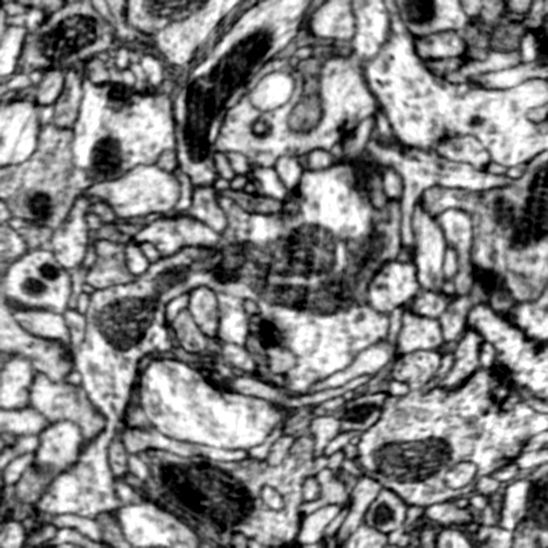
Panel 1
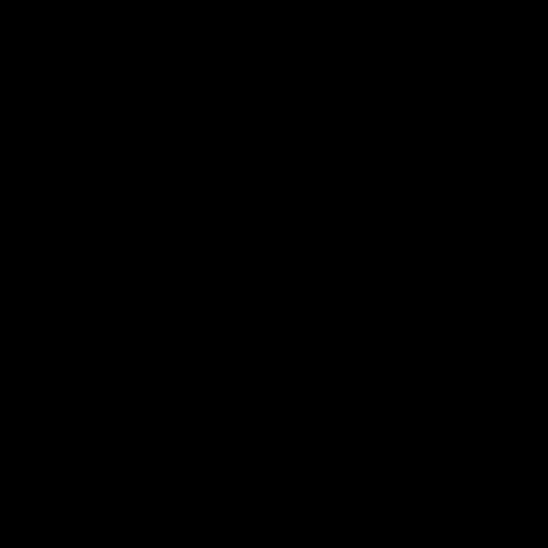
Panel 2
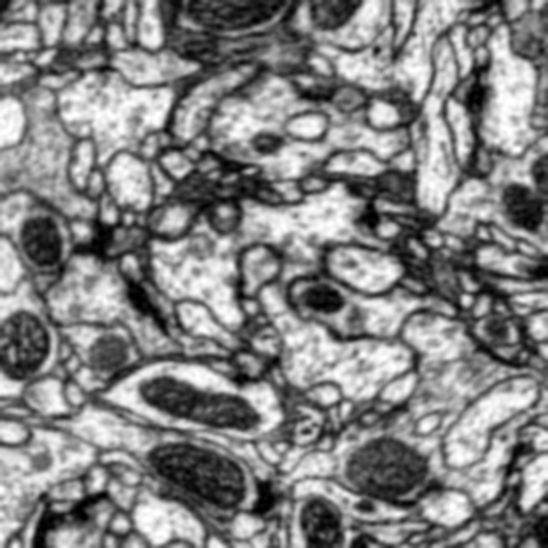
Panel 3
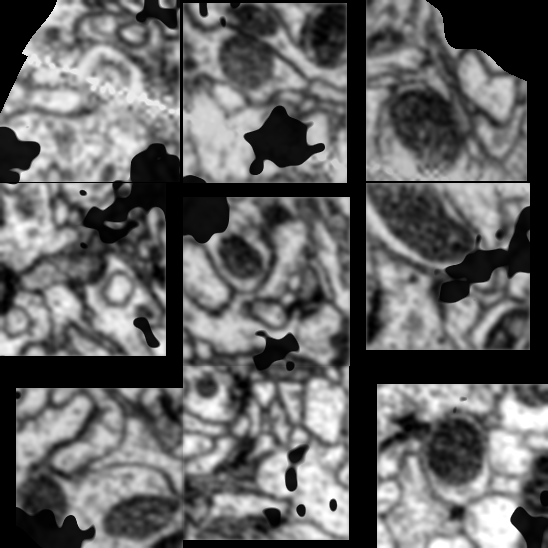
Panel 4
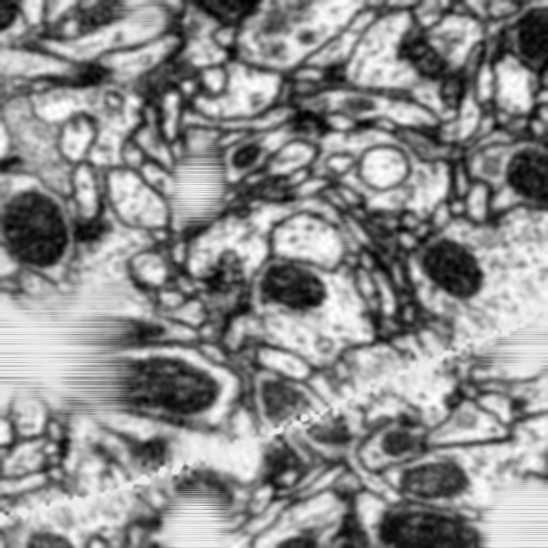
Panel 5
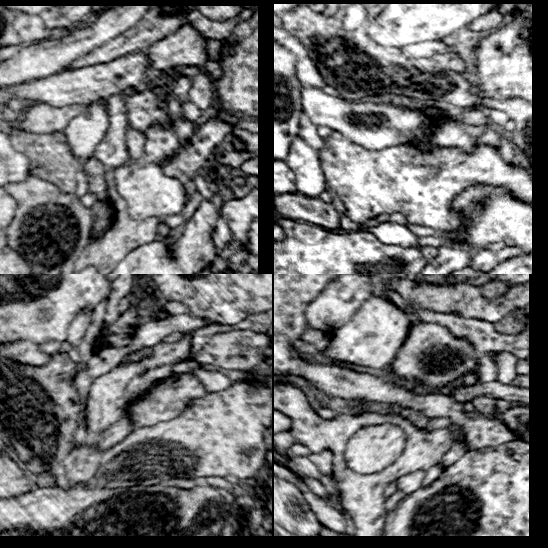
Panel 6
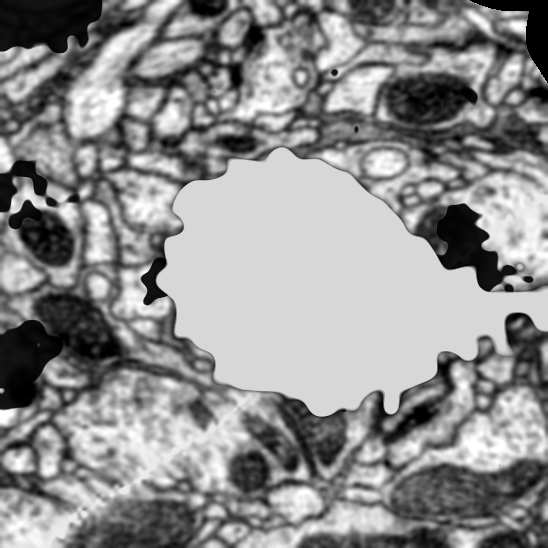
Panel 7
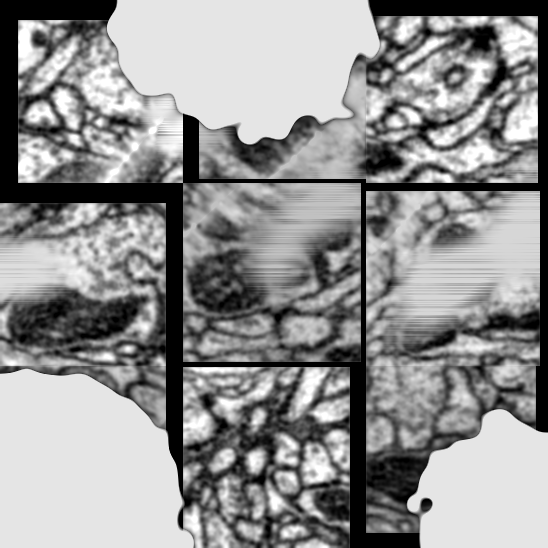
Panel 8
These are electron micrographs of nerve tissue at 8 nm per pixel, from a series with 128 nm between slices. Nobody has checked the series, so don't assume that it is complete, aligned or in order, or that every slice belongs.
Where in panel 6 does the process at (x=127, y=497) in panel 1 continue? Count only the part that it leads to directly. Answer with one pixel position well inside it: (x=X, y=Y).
(x=387, y=181)

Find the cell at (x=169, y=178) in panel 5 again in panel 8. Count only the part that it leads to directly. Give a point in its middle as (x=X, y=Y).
(x=317, y=470)

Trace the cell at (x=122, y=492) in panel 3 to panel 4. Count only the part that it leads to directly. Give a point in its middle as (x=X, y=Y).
(x=497, y=141)

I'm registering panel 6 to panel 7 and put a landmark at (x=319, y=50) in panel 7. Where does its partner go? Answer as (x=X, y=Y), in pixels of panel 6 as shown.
(x=314, y=296)

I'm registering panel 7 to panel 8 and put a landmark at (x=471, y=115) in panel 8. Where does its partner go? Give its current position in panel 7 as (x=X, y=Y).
(x=297, y=102)

